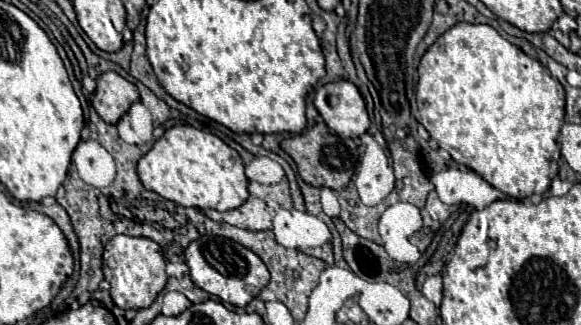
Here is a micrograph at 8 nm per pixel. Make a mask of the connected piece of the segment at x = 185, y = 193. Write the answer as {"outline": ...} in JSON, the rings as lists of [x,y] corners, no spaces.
{"outline":[[[174,126],[140,158],[138,176],[146,190],[160,194],[180,206],[232,210],[248,198],[248,178],[240,154],[218,136],[192,126]]]}

